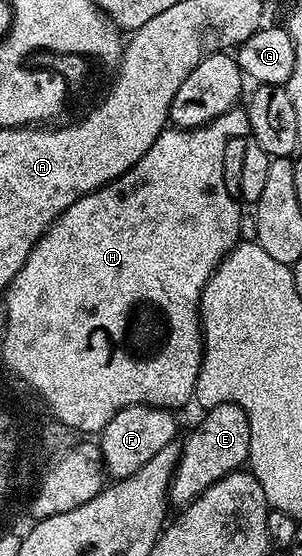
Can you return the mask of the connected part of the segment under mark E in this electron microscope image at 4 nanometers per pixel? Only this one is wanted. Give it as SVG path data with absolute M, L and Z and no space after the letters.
M218 404L202 413L203 421L192 430L183 442L179 456L179 465L175 468L175 477L171 480L172 505L186 506L209 485L226 476L228 472L240 471L248 463L249 454L249 418L245 410L236 404Z

